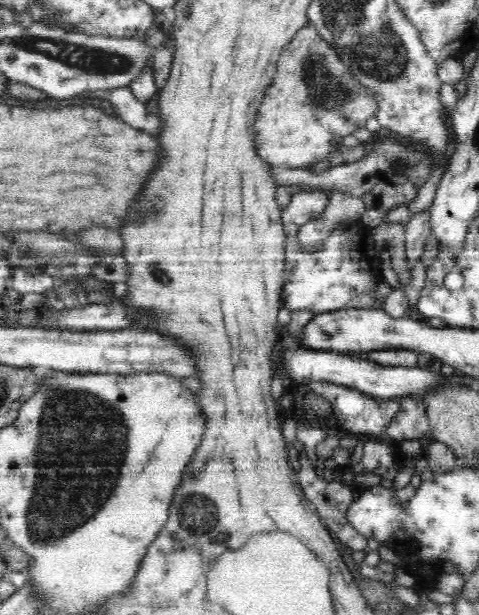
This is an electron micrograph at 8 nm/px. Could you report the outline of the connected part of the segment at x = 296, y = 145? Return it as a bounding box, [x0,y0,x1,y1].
[254,23,376,168]

